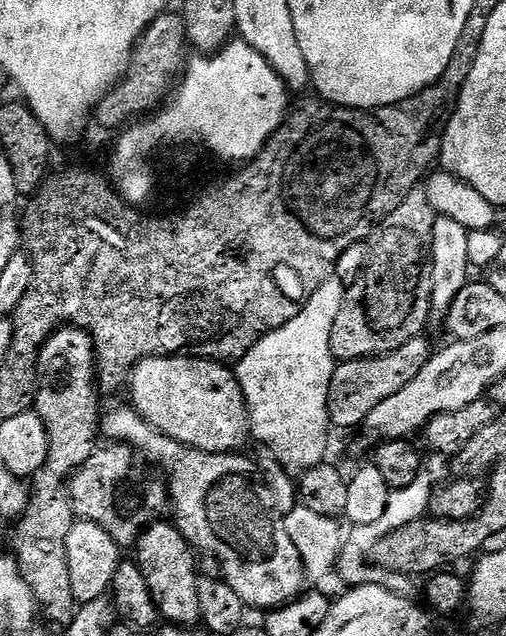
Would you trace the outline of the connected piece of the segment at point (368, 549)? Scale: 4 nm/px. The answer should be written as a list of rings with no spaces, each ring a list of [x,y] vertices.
[[[419,480],[412,483],[408,488],[403,490],[395,490],[390,495],[388,500],[388,508],[384,508],[384,516],[380,516],[380,520],[376,520],[374,524],[367,526],[354,526],[349,531],[348,537],[345,539],[342,555],[338,558],[336,567],[337,577],[342,577],[347,587],[353,588],[355,586],[383,586],[397,594],[404,594],[407,596],[413,595],[415,592],[411,575],[399,574],[389,568],[383,568],[381,565],[373,564],[366,557],[373,555],[377,551],[382,539],[389,536],[392,532],[396,532],[400,528],[404,528],[408,524],[418,521],[429,511],[430,508],[430,492],[431,487],[425,486],[425,481]]]

